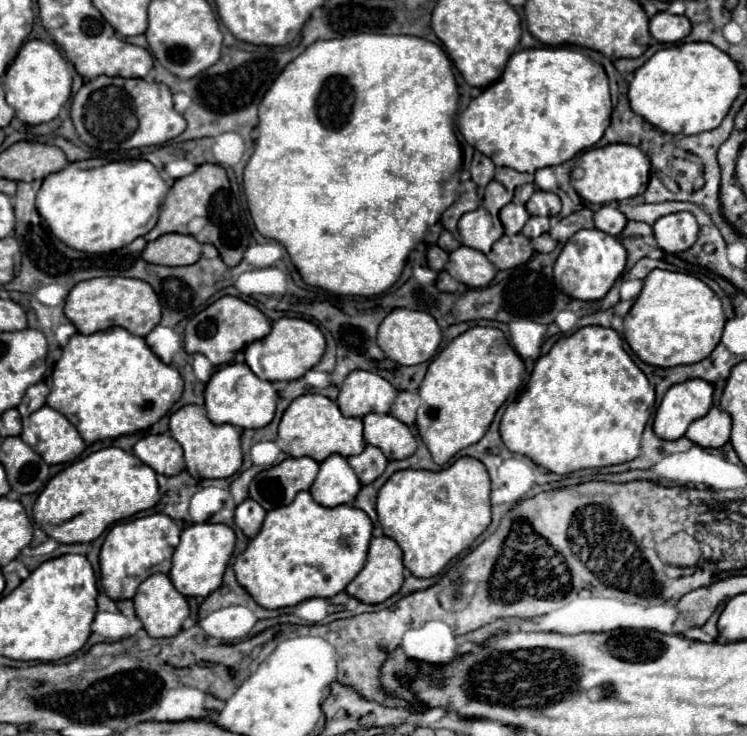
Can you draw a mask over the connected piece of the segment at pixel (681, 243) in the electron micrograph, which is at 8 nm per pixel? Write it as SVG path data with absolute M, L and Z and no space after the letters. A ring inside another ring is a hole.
M675 212L659 218L653 224L657 246L665 252L679 254L689 250L699 234L699 224L689 212Z

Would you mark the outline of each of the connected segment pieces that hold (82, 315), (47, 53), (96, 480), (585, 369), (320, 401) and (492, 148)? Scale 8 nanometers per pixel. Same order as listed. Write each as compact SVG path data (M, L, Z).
M103 276L77 284L65 300L65 316L81 334L93 334L121 326L135 336L147 336L161 320L162 308L155 290L143 282L123 276Z
M27 40L17 58L5 72L3 88L7 104L15 110L15 116L25 124L43 124L57 118L59 110L71 96L71 72L67 60L55 44L43 40Z
M103 448L53 476L33 506L35 524L61 544L93 542L111 524L153 508L161 500L155 472L121 448Z
M585 326L575 334L561 338L549 354L535 362L523 396L505 410L499 430L511 452L531 458L549 472L569 474L583 468L603 468L633 460L639 454L641 434L651 416L649 410L653 404L653 386L623 350L621 336L613 332L613 328Z
M303 394L295 398L285 410L281 424L278 426L276 442L284 453L293 458L309 456L317 462L323 462L331 454L349 458L349 456L355 456L357 452L363 452L365 448L363 422L361 418L343 416L339 412L339 406L321 394Z
M529 48L529 50L519 50L515 52L507 66L505 66L505 72L503 76L493 82L491 86L487 86L477 98L471 100L471 104L467 106L467 110L457 118L457 128L459 132L463 134L463 138L479 152L483 152L485 156L489 156L493 160L495 166L507 166L507 168L513 168L513 170L519 170L519 172L535 172L539 168L545 168L545 166L557 166L557 164L563 164L567 160L571 160L573 156L577 156L579 152L585 152L589 150L591 146L595 146L599 142L599 138L603 136L605 128L609 126L609 120L611 120L611 96L609 96L609 80L607 80L607 74L597 62L593 62L589 56L577 52L577 50L571 50L571 48Z

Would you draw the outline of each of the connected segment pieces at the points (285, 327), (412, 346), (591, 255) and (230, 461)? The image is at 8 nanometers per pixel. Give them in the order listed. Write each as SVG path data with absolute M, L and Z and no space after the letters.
M285 316L273 322L273 330L269 332L269 336L245 348L245 362L261 380L269 380L269 382L297 380L321 360L323 352L325 352L325 338L313 322Z
M395 308L381 322L381 328L377 334L377 344L397 364L413 366L413 364L427 362L435 356L435 352L441 344L441 328L435 322L435 318L427 312L417 312L417 310L409 310L409 308Z
M597 228L579 230L563 246L555 262L553 278L557 288L561 288L561 292L565 292L571 298L601 300L625 270L625 260L627 260L627 252L615 236L609 236Z
M189 404L171 414L171 434L185 450L187 472L193 478L229 478L241 468L241 444L239 444L239 428L233 424L213 424L201 406Z

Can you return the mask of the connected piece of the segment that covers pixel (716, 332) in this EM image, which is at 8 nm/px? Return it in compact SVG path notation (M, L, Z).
M653 270L645 278L645 286L625 316L623 336L631 350L651 366L697 364L721 340L725 314L717 294L699 278L683 272Z

